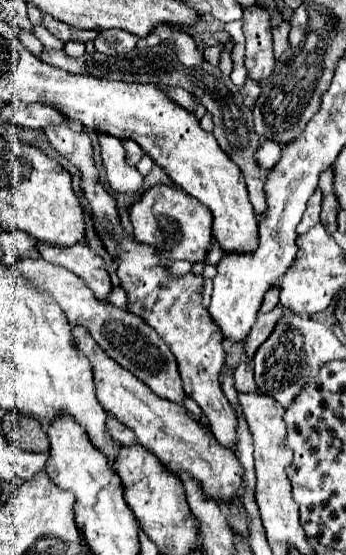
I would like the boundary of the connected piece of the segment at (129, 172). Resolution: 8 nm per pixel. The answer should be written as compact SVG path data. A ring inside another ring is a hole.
M99 133L99 147L101 147L101 157L111 189L139 191L143 185L143 175L133 165L127 165L121 139L109 133Z

